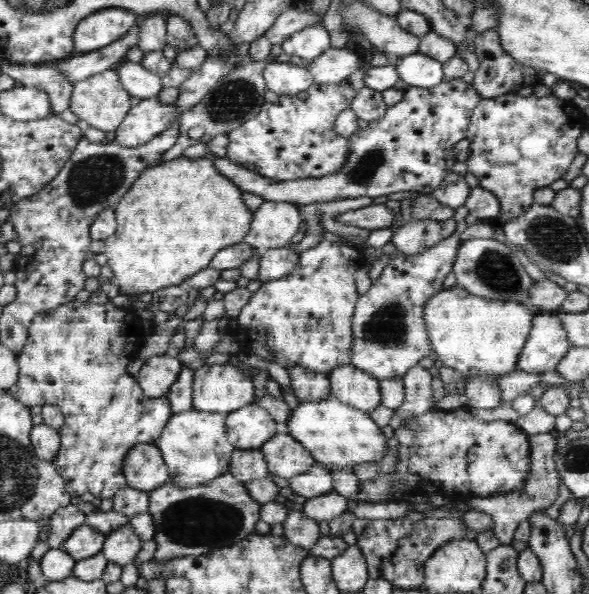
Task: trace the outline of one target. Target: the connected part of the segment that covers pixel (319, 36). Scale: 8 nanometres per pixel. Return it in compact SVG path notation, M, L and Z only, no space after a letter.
M316 24L292 33L288 39L282 41L281 47L288 55L298 55L308 61L322 55L330 49L330 35L324 25Z

